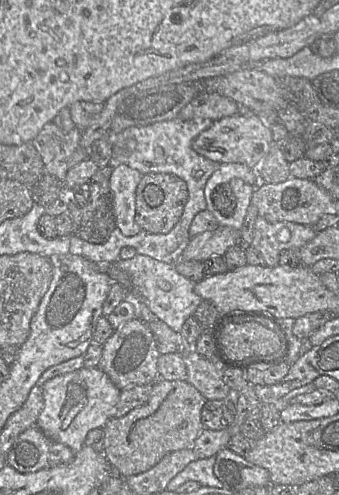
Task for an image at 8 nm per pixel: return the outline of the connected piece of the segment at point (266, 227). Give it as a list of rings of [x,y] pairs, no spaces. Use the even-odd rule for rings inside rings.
[[[258,216],[254,225],[254,235],[251,247],[261,253],[265,265],[279,265],[282,250],[300,249],[316,236],[311,226],[294,222],[268,222]]]

